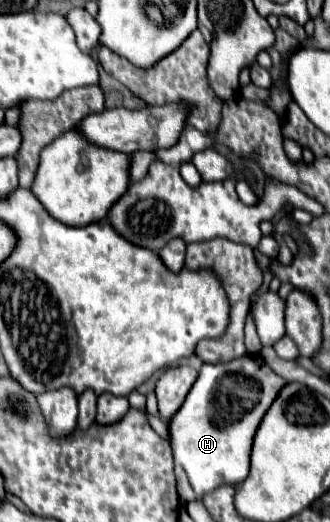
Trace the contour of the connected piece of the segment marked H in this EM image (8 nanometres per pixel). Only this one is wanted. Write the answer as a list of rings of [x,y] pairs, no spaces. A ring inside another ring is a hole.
[[[240,357],[228,363],[204,363],[196,383],[192,385],[186,401],[168,421],[170,445],[174,453],[178,495],[181,501],[190,502],[204,497],[208,491],[214,491],[220,485],[238,485],[248,477],[250,469],[250,449],[252,437],[260,425],[262,415],[284,387],[284,379],[276,375],[268,365],[262,365],[260,357]]]

